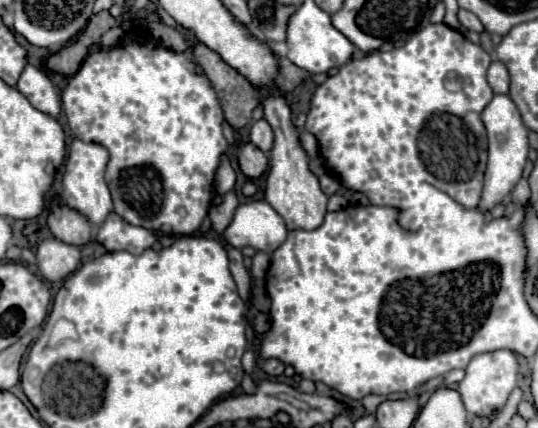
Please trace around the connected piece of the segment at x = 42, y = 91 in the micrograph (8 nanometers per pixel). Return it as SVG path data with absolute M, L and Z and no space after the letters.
M26 64L16 88L20 94L24 94L28 98L28 102L34 108L38 108L54 118L60 114L60 98L54 90L50 78L46 76L46 72L42 72L40 68Z

